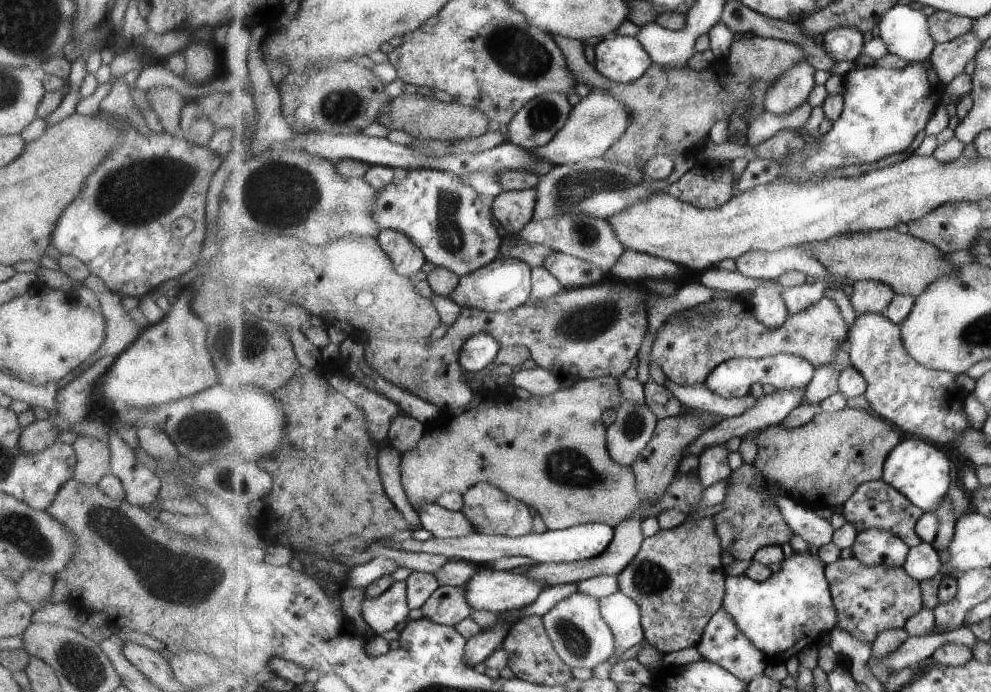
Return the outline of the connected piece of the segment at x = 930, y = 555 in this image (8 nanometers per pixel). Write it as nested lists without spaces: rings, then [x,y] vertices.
[[[921,542],[910,548],[906,564],[903,566],[908,574],[917,581],[930,580],[940,574],[943,563],[940,553],[933,544]]]

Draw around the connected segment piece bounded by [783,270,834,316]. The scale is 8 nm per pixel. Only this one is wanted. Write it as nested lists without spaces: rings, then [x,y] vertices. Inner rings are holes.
[[[829,270],[827,274],[825,278],[815,278],[816,281],[811,286],[785,287],[783,296],[789,306],[789,316],[807,310],[811,304],[826,297],[825,289],[828,289],[834,281],[834,276]]]

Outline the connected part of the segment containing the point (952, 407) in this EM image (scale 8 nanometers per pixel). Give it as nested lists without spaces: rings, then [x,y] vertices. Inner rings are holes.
[[[858,314],[855,324],[849,333],[851,342],[851,365],[863,374],[868,383],[867,400],[871,404],[871,411],[889,421],[904,436],[921,438],[933,446],[946,449],[955,456],[952,443],[966,429],[973,429],[972,419],[965,412],[965,389],[957,382],[957,374],[950,371],[929,369],[921,365],[905,347],[901,336],[901,325],[891,322],[884,314]]]

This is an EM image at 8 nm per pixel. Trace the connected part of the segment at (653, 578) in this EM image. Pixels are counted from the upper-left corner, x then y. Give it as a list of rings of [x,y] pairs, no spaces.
[[[713,517],[685,521],[681,526],[647,537],[639,554],[618,575],[620,590],[633,597],[642,610],[646,640],[661,654],[681,648],[697,647],[704,638],[709,622],[722,610],[726,596],[727,576],[723,564],[721,540]]]

